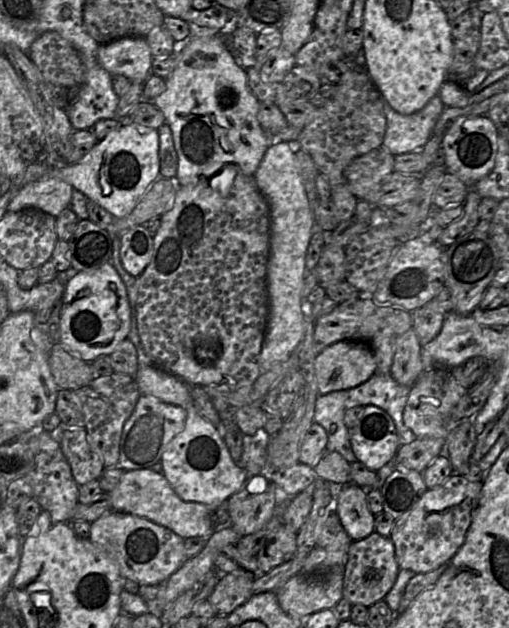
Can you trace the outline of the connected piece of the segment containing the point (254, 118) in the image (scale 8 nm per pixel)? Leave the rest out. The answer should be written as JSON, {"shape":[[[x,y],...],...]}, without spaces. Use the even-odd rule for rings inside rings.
{"shape":[[[191,25],[190,37],[179,46],[176,65],[165,79],[165,90],[154,100],[154,105],[162,111],[172,131],[178,155],[175,182],[178,186],[195,185],[212,177],[226,165],[235,165],[244,175],[254,176],[272,145],[272,135],[266,133],[258,120],[260,103],[248,86],[246,69],[235,62],[219,30]]]}

